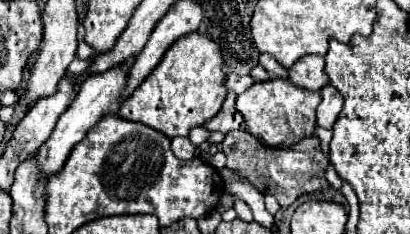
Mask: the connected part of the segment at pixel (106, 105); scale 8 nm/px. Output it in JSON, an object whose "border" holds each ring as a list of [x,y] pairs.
{"border":[[[129,63],[125,65],[119,65],[119,67],[113,67],[105,73],[99,73],[99,75],[91,75],[83,81],[77,97],[73,99],[73,103],[67,107],[67,111],[59,117],[51,137],[39,147],[37,151],[37,163],[39,163],[39,171],[41,171],[41,177],[43,179],[49,179],[51,175],[59,173],[61,167],[65,165],[71,149],[83,141],[83,137],[87,135],[87,131],[103,117],[103,115],[113,115],[117,113],[119,109],[119,97],[121,97],[121,89],[125,87],[125,81],[127,81],[127,71],[129,71]]]}

